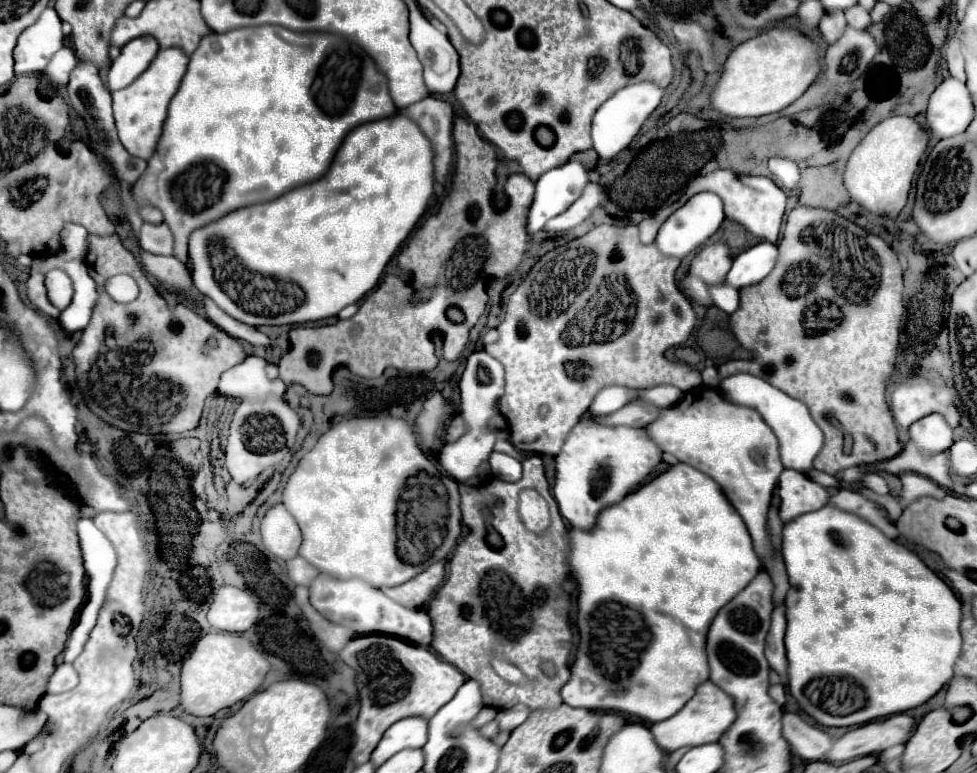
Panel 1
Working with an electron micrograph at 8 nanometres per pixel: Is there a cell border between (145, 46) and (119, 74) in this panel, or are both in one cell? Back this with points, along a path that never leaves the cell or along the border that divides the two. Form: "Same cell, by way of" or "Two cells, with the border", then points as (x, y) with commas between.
Same cell, by way of (134, 61)

